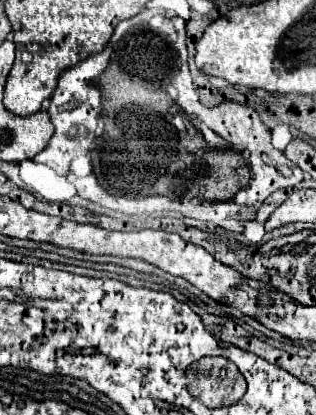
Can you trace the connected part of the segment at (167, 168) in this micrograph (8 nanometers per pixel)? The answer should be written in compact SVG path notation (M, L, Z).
M136 29L126 33L120 43L116 43L114 47L114 55L110 57L110 65L106 67L106 71L100 75L100 91L102 91L102 119L106 123L106 133L96 141L96 147L92 151L92 165L94 165L94 175L98 177L98 183L112 195L126 195L126 197L142 197L142 195L164 195L170 199L206 199L206 201L226 201L232 199L240 189L244 189L250 181L250 169L244 161L244 157L238 151L228 149L214 149L206 143L204 135L190 123L190 117L182 111L182 107L178 107L166 93L166 85L170 83L172 75L176 71L176 59L174 59L174 51L172 45L168 43L168 39L162 33L150 31L150 29Z

